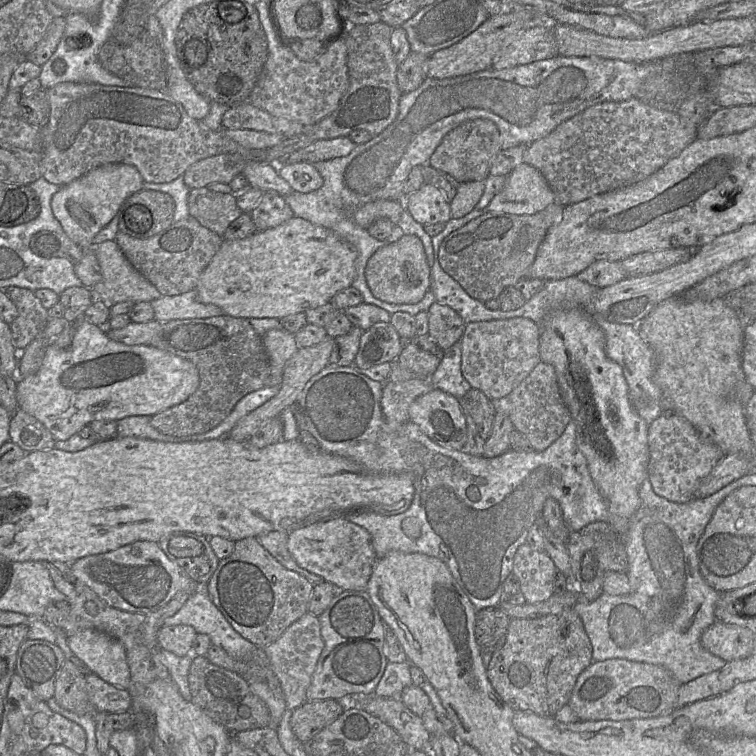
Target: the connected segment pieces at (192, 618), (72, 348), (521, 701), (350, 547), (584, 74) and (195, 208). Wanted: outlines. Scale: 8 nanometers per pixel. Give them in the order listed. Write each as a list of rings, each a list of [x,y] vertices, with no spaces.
[[[205,587],[191,594],[182,607],[164,621],[164,625],[191,626],[196,633],[207,635],[212,645],[221,647],[236,659],[250,656],[256,649],[259,649],[231,627],[212,602]]]
[[[82,318],[74,324],[69,347],[60,349],[49,341],[39,370],[17,383],[18,409],[40,421],[56,441],[69,439],[95,420],[119,421],[129,416],[153,416],[187,400],[199,386],[195,365],[179,356],[150,345],[125,345],[111,340],[106,328],[95,326]]]
[[[574,608],[537,619],[511,619],[503,647],[492,654],[486,673],[497,694],[515,711],[555,717],[568,704],[578,676],[593,662],[593,647]]]
[[[343,519],[296,529],[288,534],[287,547],[300,567],[321,576],[339,591],[366,590],[377,560],[370,534],[364,528]]]
[[[698,52],[679,53],[645,62],[629,62],[596,56],[567,57],[558,54],[551,58],[500,70],[489,68],[451,78],[426,78],[418,88],[402,95],[397,117],[379,135],[372,137],[366,143],[356,145],[345,157],[311,163],[323,178],[321,188],[310,193],[292,191],[283,197],[295,217],[332,230],[357,251],[356,276],[351,287],[360,291],[364,303],[376,305],[390,314],[407,312],[415,316],[421,311],[428,311],[436,301],[434,294],[429,288],[424,297],[415,304],[390,304],[374,297],[366,281],[365,269],[369,258],[386,242],[372,237],[367,229],[357,225],[353,220],[353,212],[377,200],[390,199],[405,202],[402,189],[411,169],[415,166],[427,165],[436,148],[451,130],[471,120],[491,120],[498,128],[501,149],[505,150],[519,145],[529,145],[544,138],[565,120],[591,106],[602,102],[621,102],[631,99],[636,99],[650,107],[676,113],[699,127],[717,109],[715,85],[719,69],[707,56]]]
[[[208,187],[190,189],[188,211],[189,216],[221,237],[231,222],[243,214],[237,206],[236,195],[214,192]]]

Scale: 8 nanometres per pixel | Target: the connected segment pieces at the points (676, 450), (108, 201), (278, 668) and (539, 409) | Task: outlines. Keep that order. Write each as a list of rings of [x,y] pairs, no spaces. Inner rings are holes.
[[[663,413],[648,426],[648,480],[653,491],[671,502],[686,503],[695,497],[700,481],[724,455],[684,417]]]
[[[103,165],[67,185],[60,186],[51,199],[52,212],[68,237],[82,249],[89,249],[96,234],[118,213],[123,201],[141,190],[143,184],[143,177],[132,165]]]
[[[306,613],[292,623],[276,641],[263,648],[271,669],[279,680],[287,712],[297,709],[307,701],[306,692],[323,646],[318,617]]]
[[[541,361],[531,373],[507,396],[491,400],[496,413],[506,414],[514,428],[523,433],[533,450],[544,451],[564,433],[572,421],[569,410],[563,402],[555,369]]]

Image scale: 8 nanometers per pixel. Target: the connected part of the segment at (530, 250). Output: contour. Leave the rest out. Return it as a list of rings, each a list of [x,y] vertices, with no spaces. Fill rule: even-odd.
[[[553,203],[533,215],[485,212],[443,240],[440,265],[472,298],[483,303],[497,299],[506,287],[527,277],[539,246],[548,230],[561,220],[563,211],[564,206]]]

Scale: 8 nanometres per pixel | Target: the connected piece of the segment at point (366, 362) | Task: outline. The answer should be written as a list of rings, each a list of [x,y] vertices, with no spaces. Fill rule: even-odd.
[[[391,322],[376,323],[363,332],[353,365],[358,369],[367,369],[392,362],[401,351],[400,336]]]

